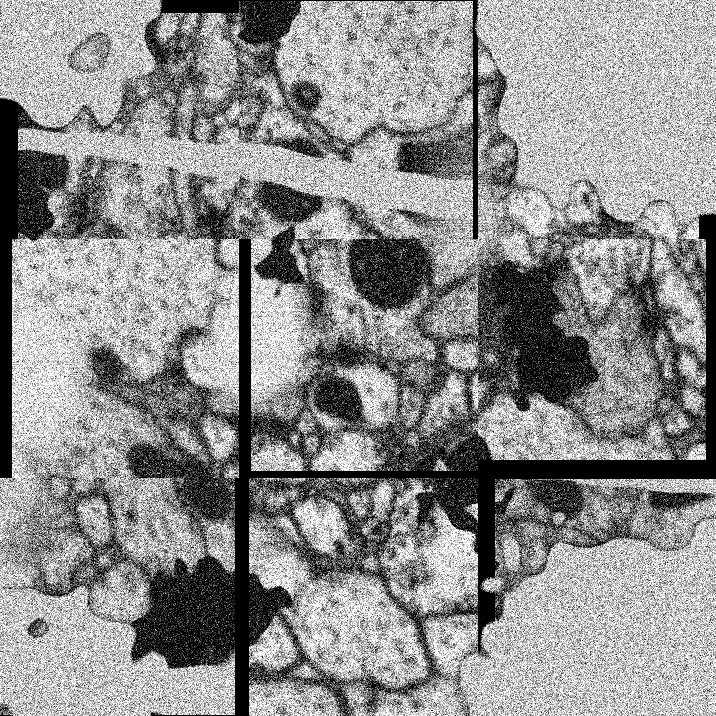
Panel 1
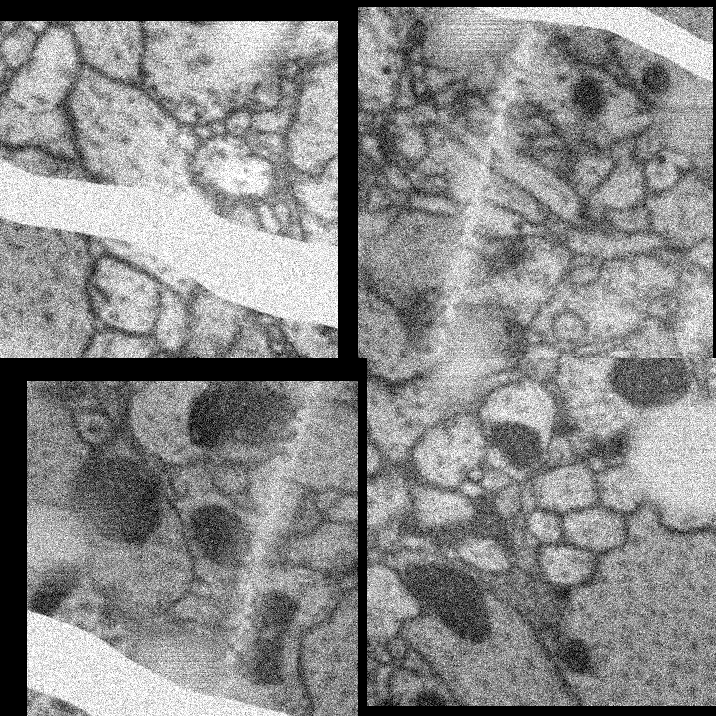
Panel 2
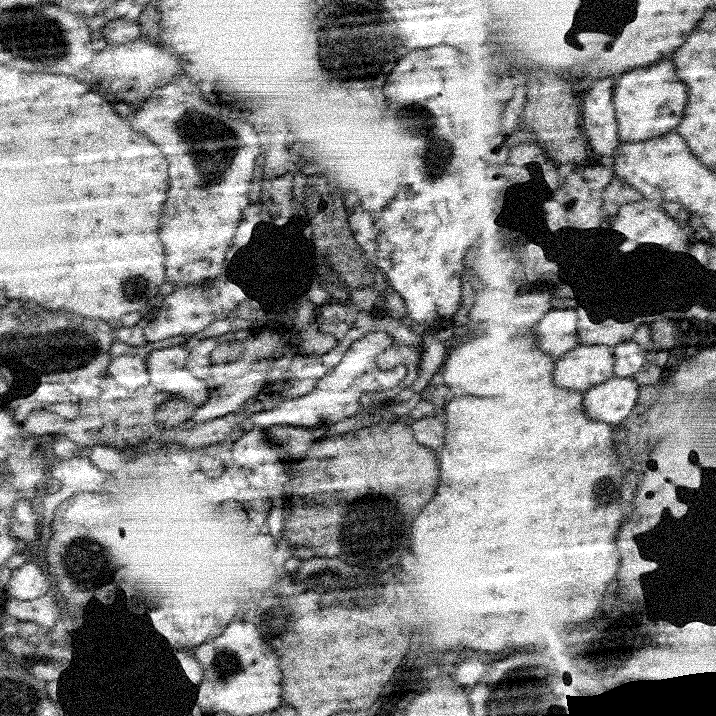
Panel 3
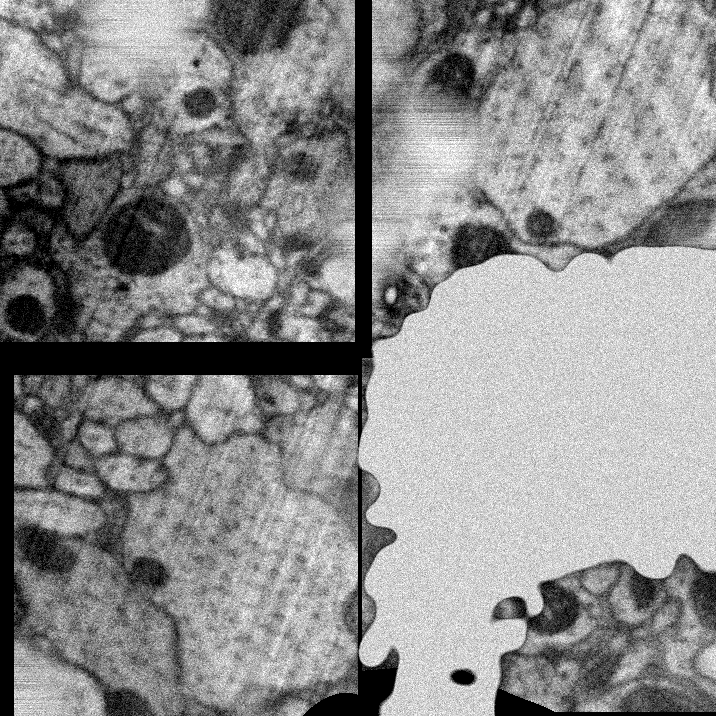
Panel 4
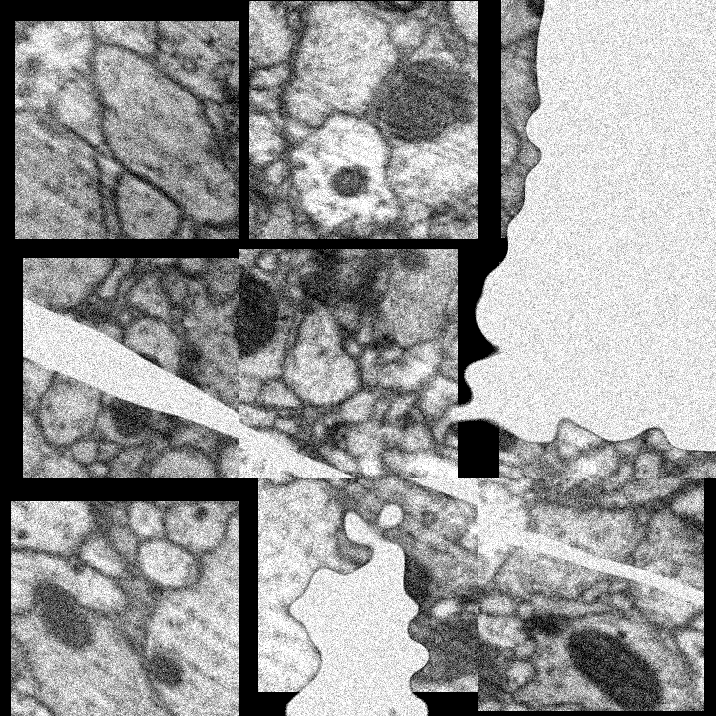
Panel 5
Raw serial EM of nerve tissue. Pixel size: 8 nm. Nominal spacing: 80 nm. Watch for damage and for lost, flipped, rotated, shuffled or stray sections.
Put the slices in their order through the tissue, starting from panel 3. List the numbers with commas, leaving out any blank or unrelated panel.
3, 2, 1, 5, 4

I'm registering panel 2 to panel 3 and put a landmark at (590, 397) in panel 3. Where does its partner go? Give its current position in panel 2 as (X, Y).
(584, 556)

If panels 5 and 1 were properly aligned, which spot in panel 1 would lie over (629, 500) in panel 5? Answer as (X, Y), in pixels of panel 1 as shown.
(179, 107)

